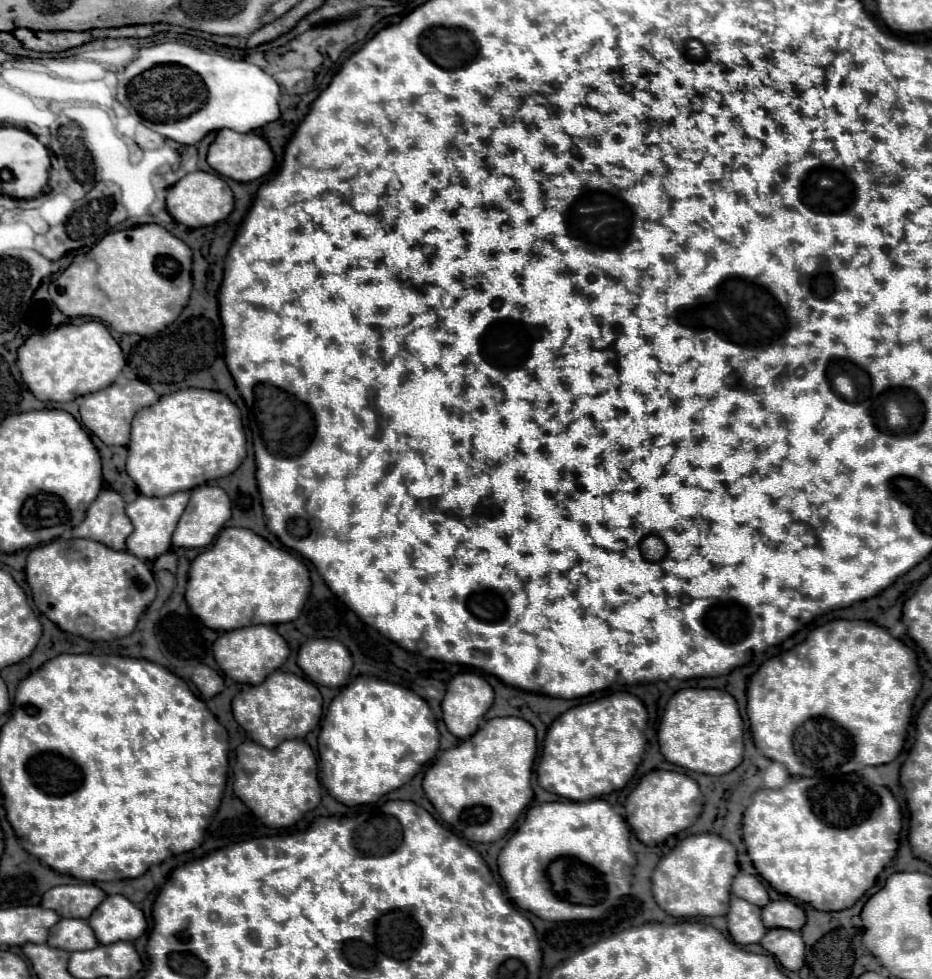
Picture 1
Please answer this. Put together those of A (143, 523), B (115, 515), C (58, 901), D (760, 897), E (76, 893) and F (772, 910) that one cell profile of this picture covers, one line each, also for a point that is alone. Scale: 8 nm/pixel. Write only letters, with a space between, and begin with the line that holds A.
A
B
C E
D
F

